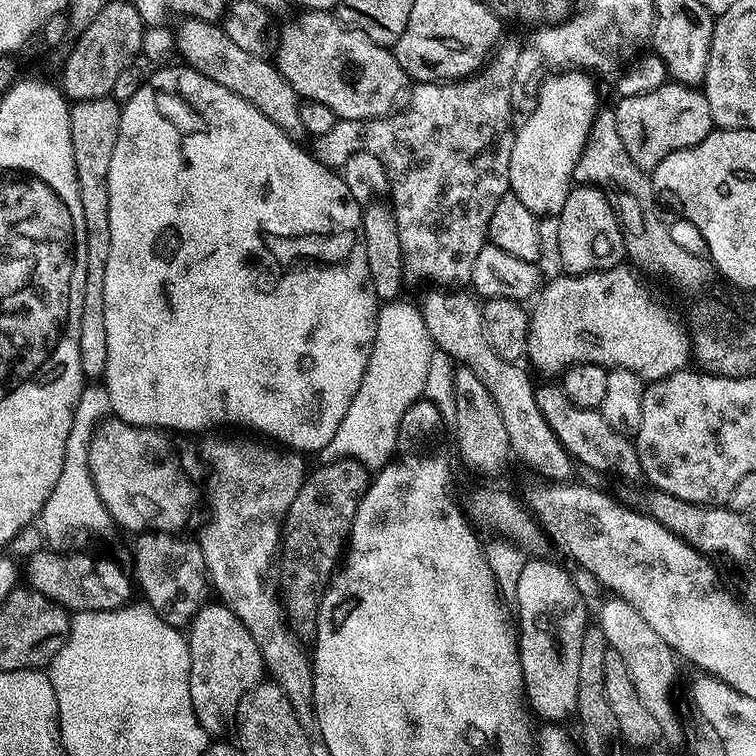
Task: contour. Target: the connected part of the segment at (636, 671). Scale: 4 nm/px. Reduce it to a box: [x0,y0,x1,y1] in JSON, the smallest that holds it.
[598,598,680,730]

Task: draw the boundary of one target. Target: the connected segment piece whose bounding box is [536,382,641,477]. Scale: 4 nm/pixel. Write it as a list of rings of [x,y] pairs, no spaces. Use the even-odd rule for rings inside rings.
[[[544,383],[548,384],[542,386],[540,384],[536,388],[538,408],[550,426],[550,430],[554,430],[558,442],[562,442],[562,446],[577,465],[585,464],[596,472],[610,472],[616,468],[622,476],[641,475],[636,445],[629,437],[611,429],[606,423],[606,418],[602,418],[602,414],[597,409],[574,406],[574,402],[566,398],[563,387],[559,383]]]

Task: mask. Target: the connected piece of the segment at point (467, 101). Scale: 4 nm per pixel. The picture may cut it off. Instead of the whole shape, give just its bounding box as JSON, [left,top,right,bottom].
[315,39,520,290]

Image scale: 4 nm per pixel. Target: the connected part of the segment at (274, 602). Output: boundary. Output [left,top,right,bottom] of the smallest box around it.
[198,438,316,734]

